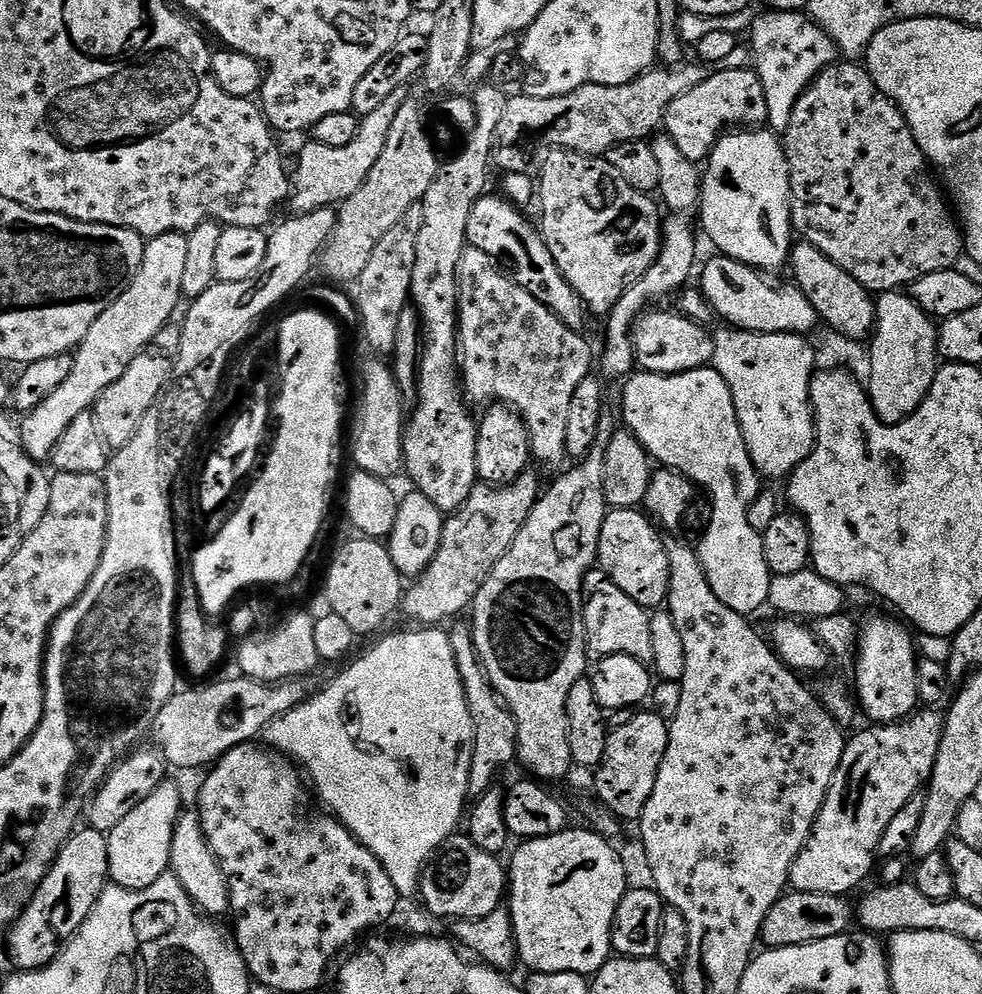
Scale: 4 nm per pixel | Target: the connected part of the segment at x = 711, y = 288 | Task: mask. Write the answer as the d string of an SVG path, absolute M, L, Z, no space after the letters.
M716 254L716 257L705 266L704 277L701 278L699 287L711 305L713 313L719 319L721 316L722 319L728 320L724 322L737 330L766 334L812 334L816 324L818 325L818 317L806 294L802 294L802 290L796 287L795 283L783 284L782 281L771 280L768 276L771 275L761 275L757 269L734 258Z

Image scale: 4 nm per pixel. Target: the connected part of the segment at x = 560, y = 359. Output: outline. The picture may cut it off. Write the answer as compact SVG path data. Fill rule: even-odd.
M471 246L464 249L459 269L458 317L458 356L462 361L462 387L467 399L473 405L484 404L483 406L488 406L493 402L499 402L508 405L509 408L513 408L523 418L524 425L528 427L528 437L532 447L532 460L535 463L560 464L563 460L566 460L564 447L566 446L566 426L568 425L570 405L574 399L574 393L578 391L578 386L582 383L582 378L586 378L593 371L592 348L583 340L584 338L581 333L570 330L570 326L566 326L566 322L559 320L550 309L542 306L542 302L538 302L538 298L534 298L534 294L522 290L522 286L514 283L512 277L502 270L501 265L490 258L490 254L482 254L482 250Z

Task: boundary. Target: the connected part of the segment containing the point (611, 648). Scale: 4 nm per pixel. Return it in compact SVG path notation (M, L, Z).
M593 570L584 575L584 637L589 661L626 654L630 658L638 658L638 662L651 665L654 658L651 621L649 609L634 602L634 599L620 590L604 572Z

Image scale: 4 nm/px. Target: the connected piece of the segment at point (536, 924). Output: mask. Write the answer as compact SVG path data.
M569 826L563 832L547 836L546 838L538 838L537 840L526 840L519 845L520 849L516 853L513 851L512 865L509 863L506 868L506 907L512 916L513 937L516 940L516 955L519 963L525 964L528 970L532 972L573 972L574 974L582 974L586 977L596 975L598 969L613 955L612 950L612 923L616 917L618 906L622 902L624 893L630 887L628 881L628 872L624 869L624 860L611 848L609 841L605 837L599 836L597 832L593 832L591 827L575 828Z

